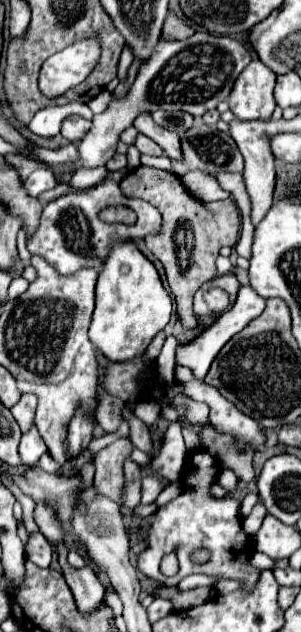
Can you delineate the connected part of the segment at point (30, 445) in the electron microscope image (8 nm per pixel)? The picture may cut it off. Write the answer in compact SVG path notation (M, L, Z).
M33 425L33 427L31 427L27 433L23 433L23 437L21 437L21 445L19 445L21 461L23 461L25 467L33 467L43 453L47 453L47 445L45 445L45 441L41 439L37 427Z

